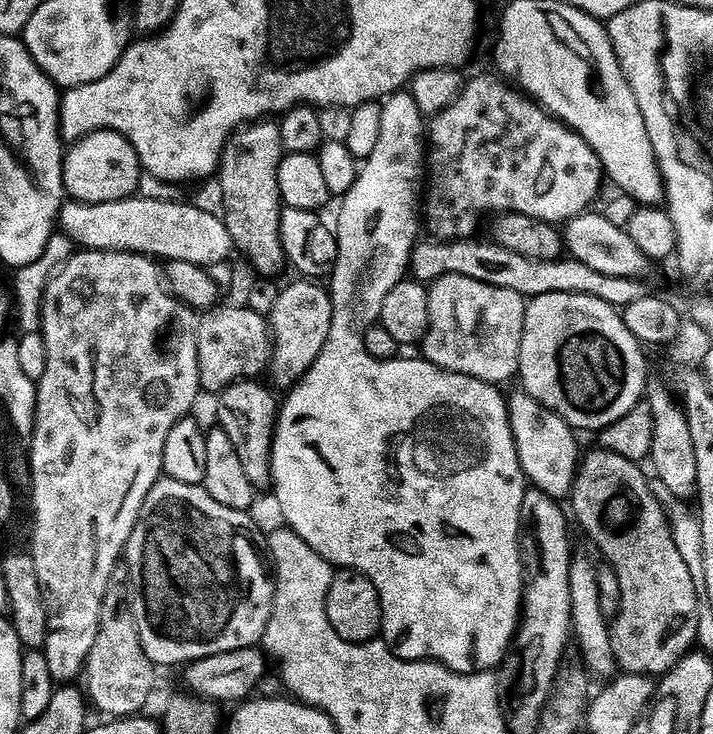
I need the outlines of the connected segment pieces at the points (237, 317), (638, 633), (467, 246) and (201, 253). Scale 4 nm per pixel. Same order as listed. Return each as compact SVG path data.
M247 306L207 309L199 317L196 337L200 387L205 393L218 394L236 380L259 377L272 358L272 333L268 331L267 319Z
M593 446L592 449L585 451L583 455L580 457L579 464L576 465L576 477L574 478L574 482L572 483L572 491L570 493L570 501L572 500L572 512L571 515L574 517L576 515L576 520L580 523L580 528L585 532L586 535L589 536L590 539L596 543L596 548L601 552L602 555L605 556L606 559L609 560L607 563L610 565L610 571L614 573L614 575L618 578L618 590L620 591L620 604L616 608L616 615L611 617L610 623L608 625L608 634L610 638L610 650L614 654L614 658L616 659L616 667L619 669L621 673L633 672L634 674L638 674L639 676L650 676L653 678L659 678L664 675L665 672L669 672L674 665L680 661L682 657L686 655L687 652L693 651L694 645L696 644L696 595L694 594L694 582L690 579L690 570L686 570L686 562L682 562L682 554L678 554L678 546L674 546L674 534L670 530L670 526L668 525L668 515L664 512L664 506L661 500L661 497L656 497L654 493L652 493L652 488L648 485L648 480L644 477L644 472L640 469L641 465L634 460L627 460L626 458L622 458L622 454L614 454L610 450L606 450L605 448L599 446Z
M465 238L463 240L421 239L412 248L412 257L408 259L410 276L413 280L431 282L446 274L462 274L466 278L478 278L490 286L502 286L514 290L525 298L551 292L573 292L602 298L615 308L625 305L646 294L646 288L637 277L600 274L582 262L571 258L539 260L528 258L525 254L515 253L506 246L500 246L491 239Z
M133 194L114 202L82 202L69 199L60 205L59 231L84 250L137 252L161 261L181 260L209 266L227 261L234 245L223 219L196 204L159 200L156 196Z

